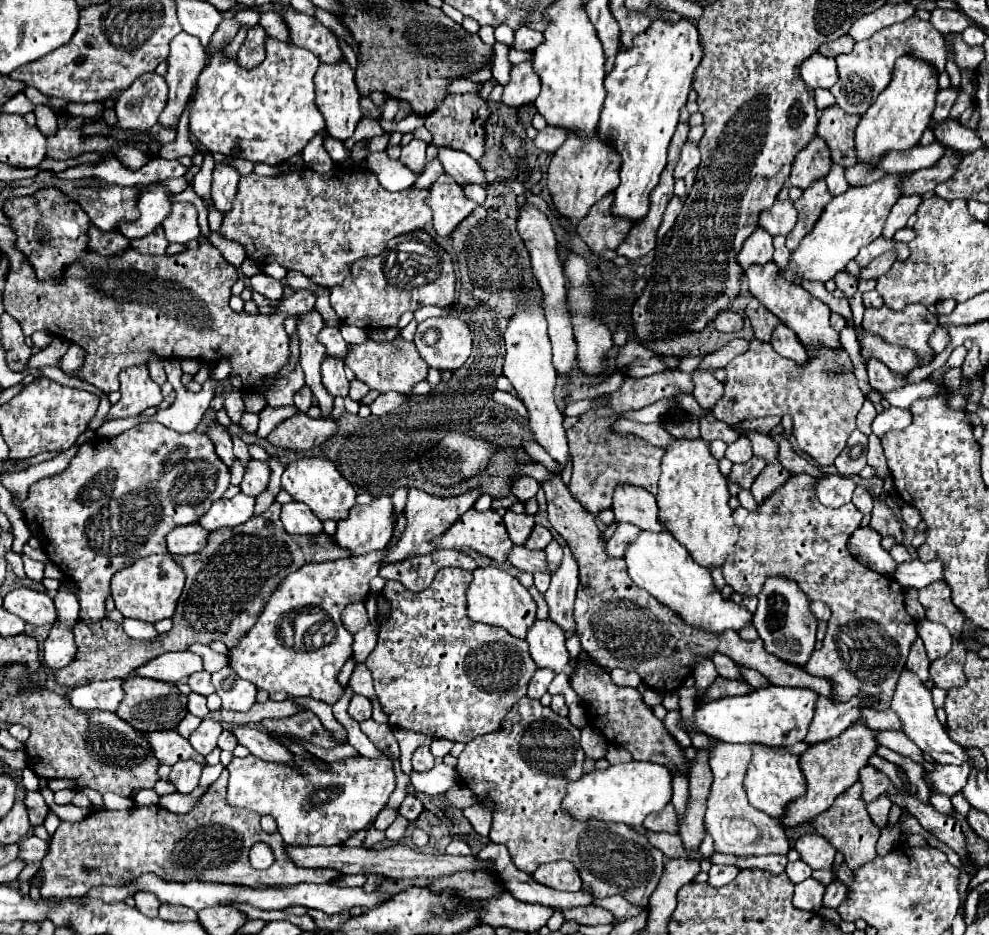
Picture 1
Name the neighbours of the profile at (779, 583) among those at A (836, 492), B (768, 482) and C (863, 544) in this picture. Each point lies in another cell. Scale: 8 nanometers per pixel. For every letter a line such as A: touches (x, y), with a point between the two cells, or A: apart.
A: apart
B: apart
C: apart

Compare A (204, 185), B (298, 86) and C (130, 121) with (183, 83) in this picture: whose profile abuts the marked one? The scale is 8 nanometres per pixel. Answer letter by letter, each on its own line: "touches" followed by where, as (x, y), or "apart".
A: apart
B: touches (198, 76)
C: touches (167, 97)

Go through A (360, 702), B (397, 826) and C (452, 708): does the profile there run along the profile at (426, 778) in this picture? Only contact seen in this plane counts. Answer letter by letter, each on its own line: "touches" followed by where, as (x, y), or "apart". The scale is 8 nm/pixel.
A: apart
B: apart
C: apart

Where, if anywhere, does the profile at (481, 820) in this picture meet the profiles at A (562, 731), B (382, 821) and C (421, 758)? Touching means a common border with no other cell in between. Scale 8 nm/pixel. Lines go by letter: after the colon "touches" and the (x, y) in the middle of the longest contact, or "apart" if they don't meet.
A: touches (491, 816)
B: apart
C: apart

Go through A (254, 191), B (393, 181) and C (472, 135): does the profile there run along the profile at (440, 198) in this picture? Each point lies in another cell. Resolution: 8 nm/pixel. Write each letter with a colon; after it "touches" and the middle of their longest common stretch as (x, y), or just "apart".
A: touches (429, 206)
B: apart
C: apart

